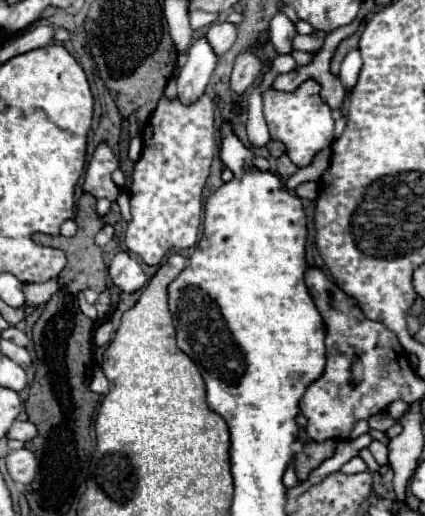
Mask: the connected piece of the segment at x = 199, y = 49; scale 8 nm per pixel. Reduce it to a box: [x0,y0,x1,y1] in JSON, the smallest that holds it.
[177,36,217,102]

